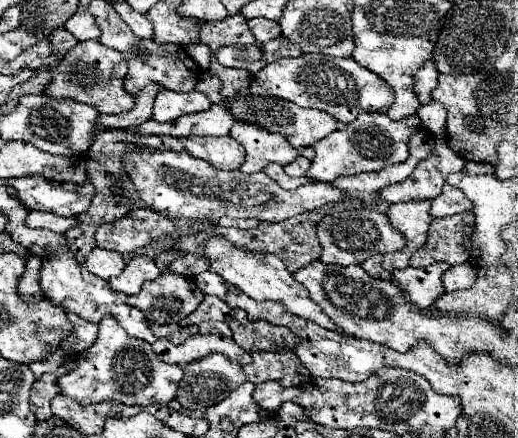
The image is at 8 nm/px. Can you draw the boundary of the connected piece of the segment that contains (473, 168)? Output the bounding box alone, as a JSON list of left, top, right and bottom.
[464,161,494,175]

